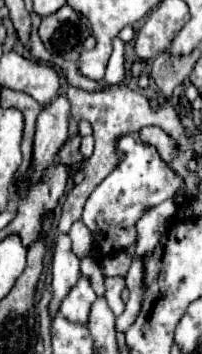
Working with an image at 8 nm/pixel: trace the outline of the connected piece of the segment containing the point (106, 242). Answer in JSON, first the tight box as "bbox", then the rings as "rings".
{"bbox":[83,137,183,255],"rings":[[[123,137],[123,157],[115,171],[95,187],[83,207],[83,223],[91,229],[97,245],[97,255],[109,255],[117,243],[133,243],[137,239],[137,221],[143,213],[161,201],[177,195],[183,189],[181,177],[177,177],[153,147],[137,143],[133,137]]]}

